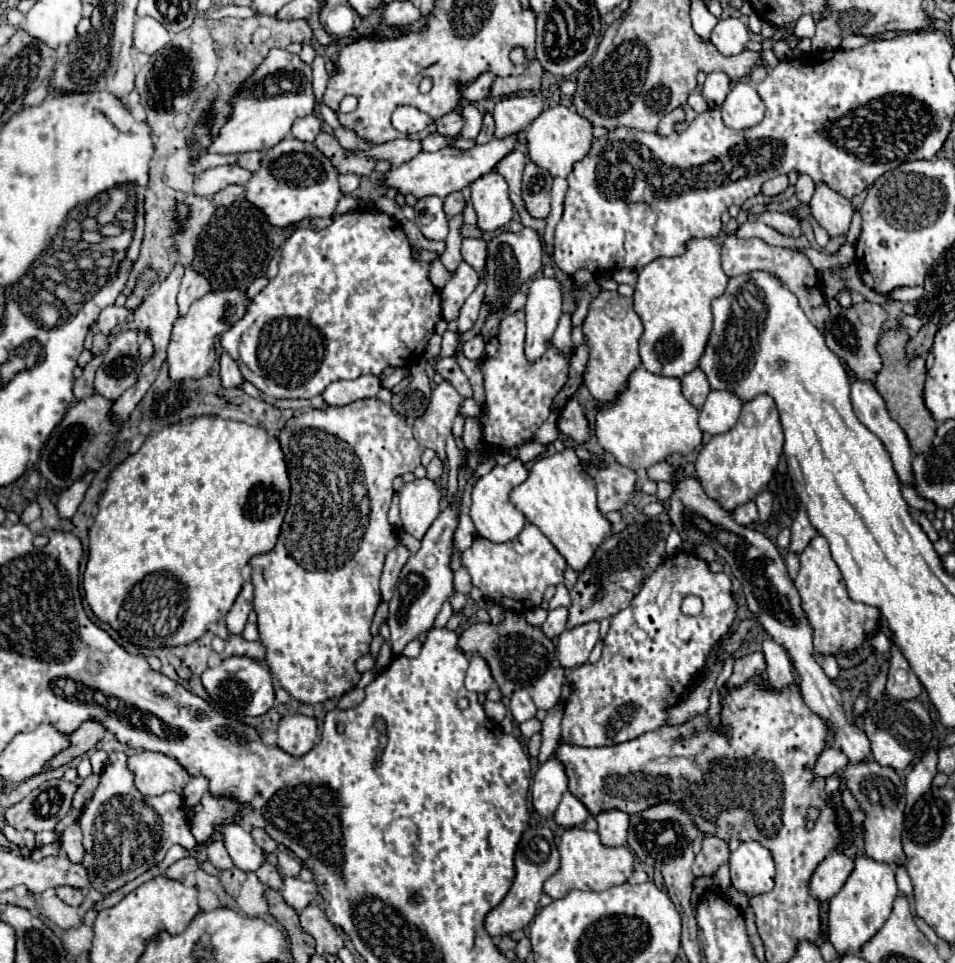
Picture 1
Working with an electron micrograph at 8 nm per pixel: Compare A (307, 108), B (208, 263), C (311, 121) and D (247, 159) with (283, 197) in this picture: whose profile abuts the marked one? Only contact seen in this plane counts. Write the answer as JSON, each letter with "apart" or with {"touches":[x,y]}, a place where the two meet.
{"A":{"touches":[278,143]},"B":{"touches":[265,214]},"C":{"touches":[301,140]},"D":{"touches":[260,163]}}

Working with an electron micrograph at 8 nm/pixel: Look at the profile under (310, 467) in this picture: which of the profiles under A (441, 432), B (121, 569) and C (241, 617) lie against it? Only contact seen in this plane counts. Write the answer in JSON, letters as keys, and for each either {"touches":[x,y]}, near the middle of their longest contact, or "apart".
{"A":{"touches":[415,438]},"B":{"touches":[288,503]},"C":{"touches":[253,592]}}

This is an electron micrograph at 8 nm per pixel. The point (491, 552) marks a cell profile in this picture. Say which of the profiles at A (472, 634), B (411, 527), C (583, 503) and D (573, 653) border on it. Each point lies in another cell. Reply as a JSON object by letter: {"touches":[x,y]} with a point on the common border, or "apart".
{"A":{"touches":[513,611]},"B":"apart","C":{"touches":[549,541]},"D":"apart"}

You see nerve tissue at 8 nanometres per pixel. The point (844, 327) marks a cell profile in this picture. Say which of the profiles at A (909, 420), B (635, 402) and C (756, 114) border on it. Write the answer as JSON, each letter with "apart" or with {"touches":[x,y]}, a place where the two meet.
{"A":{"touches":[879,355]},"B":"apart","C":"apart"}

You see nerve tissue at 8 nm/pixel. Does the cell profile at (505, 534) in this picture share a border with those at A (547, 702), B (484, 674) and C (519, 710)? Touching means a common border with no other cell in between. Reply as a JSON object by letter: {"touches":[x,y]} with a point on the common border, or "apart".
{"A":"apart","B":"apart","C":"apart"}

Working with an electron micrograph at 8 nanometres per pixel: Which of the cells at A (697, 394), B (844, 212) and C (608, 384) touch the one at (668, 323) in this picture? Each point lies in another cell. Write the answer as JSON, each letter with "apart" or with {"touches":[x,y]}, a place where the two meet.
{"A":{"touches":[689,372]},"B":"apart","C":{"touches":[641,334]}}

